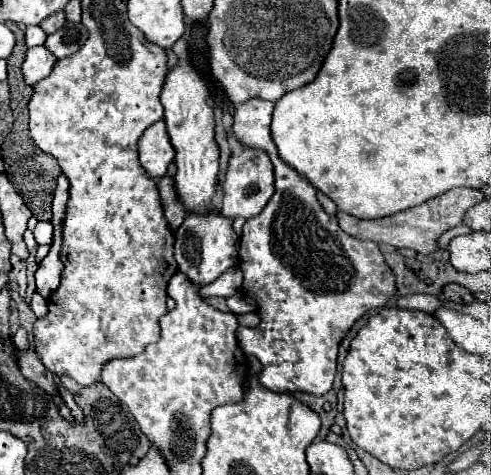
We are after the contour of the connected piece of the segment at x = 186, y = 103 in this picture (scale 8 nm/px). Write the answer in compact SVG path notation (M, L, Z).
M189 53L181 59L173 69L169 69L165 77L165 85L161 89L161 103L165 107L165 123L167 133L171 137L171 145L177 151L175 165L175 187L179 199L185 203L189 211L207 211L211 195L215 191L217 173L219 173L219 145L215 141L215 117L213 107L207 103L209 89L199 73L193 69L189 61Z

